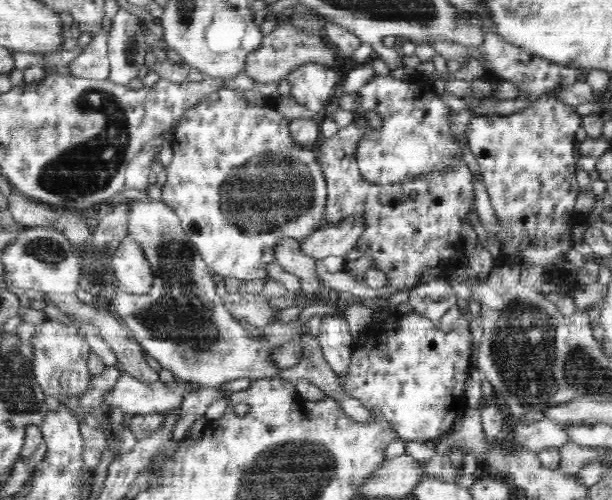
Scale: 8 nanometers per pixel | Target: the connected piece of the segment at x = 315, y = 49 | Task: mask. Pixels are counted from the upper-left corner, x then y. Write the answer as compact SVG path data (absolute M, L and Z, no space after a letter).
M289 22L276 26L270 36L264 36L262 45L258 46L245 59L245 69L242 71L256 83L279 83L281 79L294 72L299 65L310 62L332 67L334 48L323 37L308 36L304 31L297 31Z

